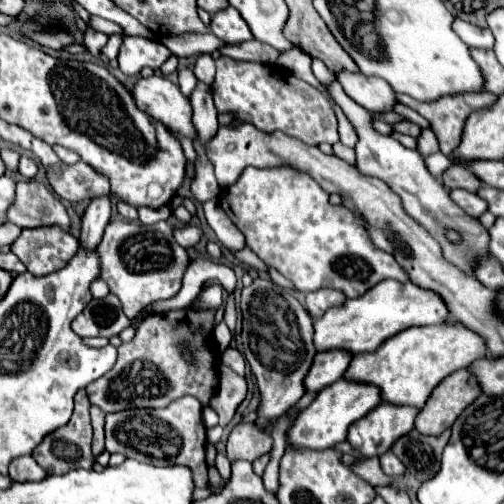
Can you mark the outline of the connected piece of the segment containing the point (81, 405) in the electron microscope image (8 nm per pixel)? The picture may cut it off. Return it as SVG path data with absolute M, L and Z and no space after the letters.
M84 390L76 392L74 398L74 414L70 418L70 422L58 430L54 430L52 434L48 434L32 452L34 460L48 472L48 474L66 474L70 470L76 468L92 468L94 464L94 456L90 452L90 442L92 442L92 426L90 426L90 402L86 398Z

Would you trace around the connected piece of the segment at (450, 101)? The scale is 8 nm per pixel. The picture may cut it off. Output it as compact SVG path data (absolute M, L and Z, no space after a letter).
M398 94L398 100L418 114L422 114L426 120L430 120L432 130L438 134L440 150L448 156L452 150L460 144L462 130L466 118L484 106L490 106L496 96L494 94L450 94L444 98L438 98L436 102L420 102L406 94Z

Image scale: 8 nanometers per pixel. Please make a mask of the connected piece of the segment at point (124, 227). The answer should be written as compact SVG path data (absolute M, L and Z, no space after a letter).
M110 220L104 238L98 244L98 254L102 262L100 278L106 280L110 292L118 296L128 318L134 318L142 308L156 300L176 296L190 264L186 250L174 240L174 226L168 222L142 226L126 220Z

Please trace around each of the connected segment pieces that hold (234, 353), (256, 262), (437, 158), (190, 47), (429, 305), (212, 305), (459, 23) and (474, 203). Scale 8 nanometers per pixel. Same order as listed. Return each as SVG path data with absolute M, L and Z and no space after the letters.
M228 347L221 353L221 362L229 366L238 375L245 375L246 359L237 349Z
M246 246L244 250L240 250L240 252L234 252L234 256L236 256L238 260L246 262L248 266L252 266L252 268L254 268L254 270L258 270L258 272L264 272L264 274L268 272L266 264L264 264L264 262L262 262L262 260L260 260L260 258L258 258L258 256L248 248L248 246Z
M436 152L436 154L430 154L430 156L422 156L424 162L426 162L426 168L432 172L434 178L440 178L442 172L444 172L444 154L442 152Z
M180 34L180 36L166 36L162 42L170 48L172 54L178 58L188 58L194 54L210 54L224 46L214 34Z
M392 278L378 282L372 286L362 298L346 300L346 306L338 310L328 310L322 318L314 320L314 344L320 352L332 348L344 348L352 354L372 352L376 350L386 338L412 328L412 326L426 326L426 324L440 324L448 318L448 306L432 290L424 290L414 282L396 282Z
M218 284L206 288L202 294L200 294L200 300L194 304L198 310L218 310L222 306L222 288Z
M454 18L452 26L454 26L454 32L462 38L462 42L468 44L470 48L492 48L494 46L494 38L488 28L478 28L460 18Z
M450 190L450 198L472 218L478 218L480 214L486 212L486 202L482 202L482 198L478 198L478 194L474 192L466 192L466 190Z

